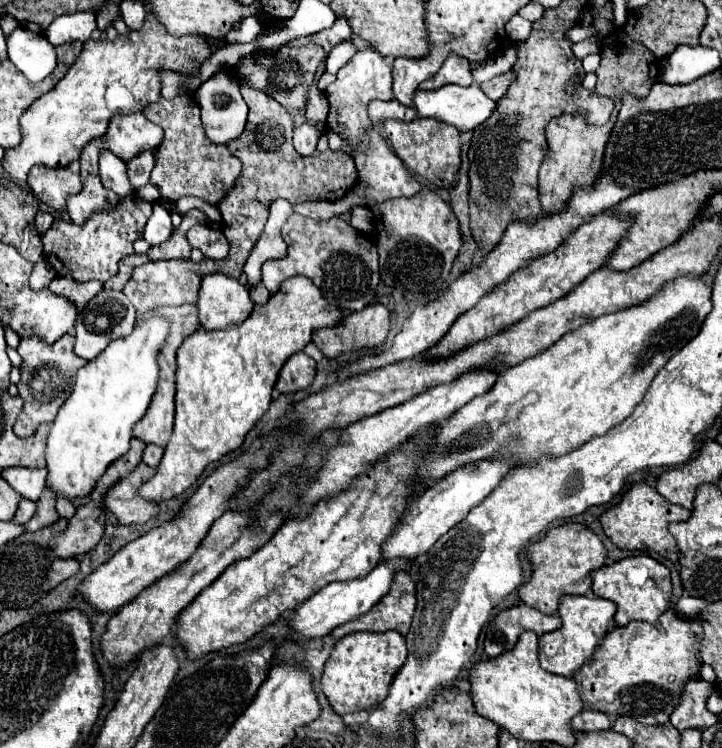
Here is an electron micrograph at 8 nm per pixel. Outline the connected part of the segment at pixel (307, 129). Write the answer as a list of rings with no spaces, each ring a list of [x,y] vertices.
[[[308,122],[294,128],[294,148],[296,148],[296,152],[302,154],[302,156],[310,156],[316,150],[318,136],[324,128],[326,126],[312,126]]]

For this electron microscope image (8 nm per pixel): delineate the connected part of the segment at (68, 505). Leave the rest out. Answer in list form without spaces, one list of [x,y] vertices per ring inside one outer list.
[[[58,498],[56,500],[56,510],[60,517],[69,521],[75,514],[76,508],[72,502],[66,498]]]

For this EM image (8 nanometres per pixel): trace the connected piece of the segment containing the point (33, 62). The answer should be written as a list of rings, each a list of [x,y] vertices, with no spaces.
[[[16,28],[8,36],[8,58],[30,82],[42,82],[56,68],[56,48],[26,28]]]

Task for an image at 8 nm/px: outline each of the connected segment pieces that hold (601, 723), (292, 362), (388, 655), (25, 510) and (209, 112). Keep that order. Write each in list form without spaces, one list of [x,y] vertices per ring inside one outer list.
[[[582,710],[578,716],[574,716],[574,720],[570,722],[574,730],[578,732],[594,732],[594,730],[608,730],[612,724],[608,720],[608,716],[604,712],[596,712],[596,710]]]
[[[296,352],[288,358],[284,368],[280,370],[280,378],[276,382],[276,390],[282,394],[294,394],[298,390],[306,390],[316,376],[316,362],[304,352]]]
[[[388,630],[382,634],[376,632],[358,632],[348,634],[340,638],[330,658],[324,664],[320,688],[326,694],[332,710],[340,716],[348,712],[368,710],[378,704],[378,700],[386,698],[386,692],[390,690],[390,680],[394,680],[396,668],[400,668],[406,662],[406,640],[402,634]]]
[[[24,498],[24,500],[18,504],[14,522],[16,522],[16,524],[26,524],[26,522],[34,516],[34,512],[36,512],[36,504],[34,504],[32,500],[26,500],[26,498]]]
[[[216,72],[212,78],[208,78],[196,92],[196,102],[202,112],[202,126],[206,130],[206,136],[214,144],[226,144],[234,138],[238,138],[244,132],[248,106],[240,94],[238,80],[228,72]]]

